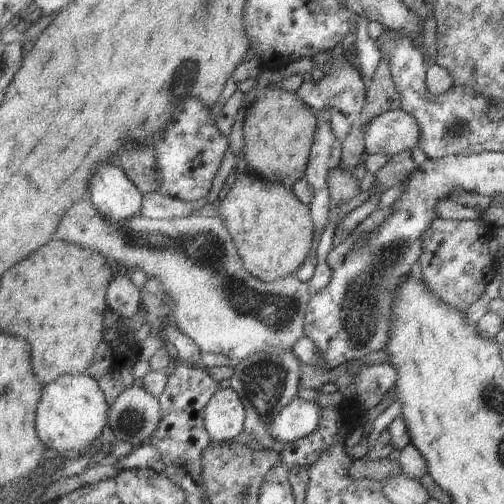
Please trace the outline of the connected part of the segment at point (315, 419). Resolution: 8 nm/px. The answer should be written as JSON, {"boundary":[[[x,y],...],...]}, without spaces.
{"boundary":[[[296,397],[289,402],[283,412],[275,418],[269,432],[271,436],[283,443],[290,443],[313,434],[323,418],[323,409],[314,400],[308,401]]]}

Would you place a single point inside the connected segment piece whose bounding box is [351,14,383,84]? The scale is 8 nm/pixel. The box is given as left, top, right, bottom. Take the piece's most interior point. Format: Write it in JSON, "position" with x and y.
{"position":[365,52]}

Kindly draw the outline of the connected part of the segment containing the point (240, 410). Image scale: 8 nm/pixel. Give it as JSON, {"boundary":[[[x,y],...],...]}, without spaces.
{"boundary":[[[231,386],[220,389],[205,407],[205,424],[213,443],[231,442],[243,434],[246,423],[246,405]]]}

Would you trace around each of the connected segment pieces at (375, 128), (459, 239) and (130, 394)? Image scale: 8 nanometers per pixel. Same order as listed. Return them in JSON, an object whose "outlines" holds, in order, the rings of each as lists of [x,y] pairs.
{"outlines":[[[[397,109],[383,112],[365,126],[365,148],[370,154],[395,155],[421,144],[421,128],[410,112]]],[[[437,218],[423,236],[423,254],[417,271],[425,286],[435,292],[441,302],[459,308],[461,312],[485,297],[485,288],[496,279],[499,259],[491,256],[495,227],[481,220],[451,220]]],[[[142,386],[129,387],[116,398],[109,412],[109,422],[116,441],[136,447],[151,443],[162,422],[160,400]]]]}

